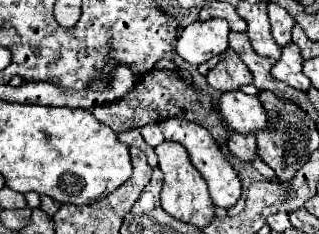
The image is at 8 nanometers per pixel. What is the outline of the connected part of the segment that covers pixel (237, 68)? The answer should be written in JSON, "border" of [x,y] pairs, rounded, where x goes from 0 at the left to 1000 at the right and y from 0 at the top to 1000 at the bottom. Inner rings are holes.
{"border":[[[712,209],[687,235],[687,269],[655,303],[649,346],[674,389],[737,389],[762,363],[781,363],[787,321],[743,226],[730,209]]]}

